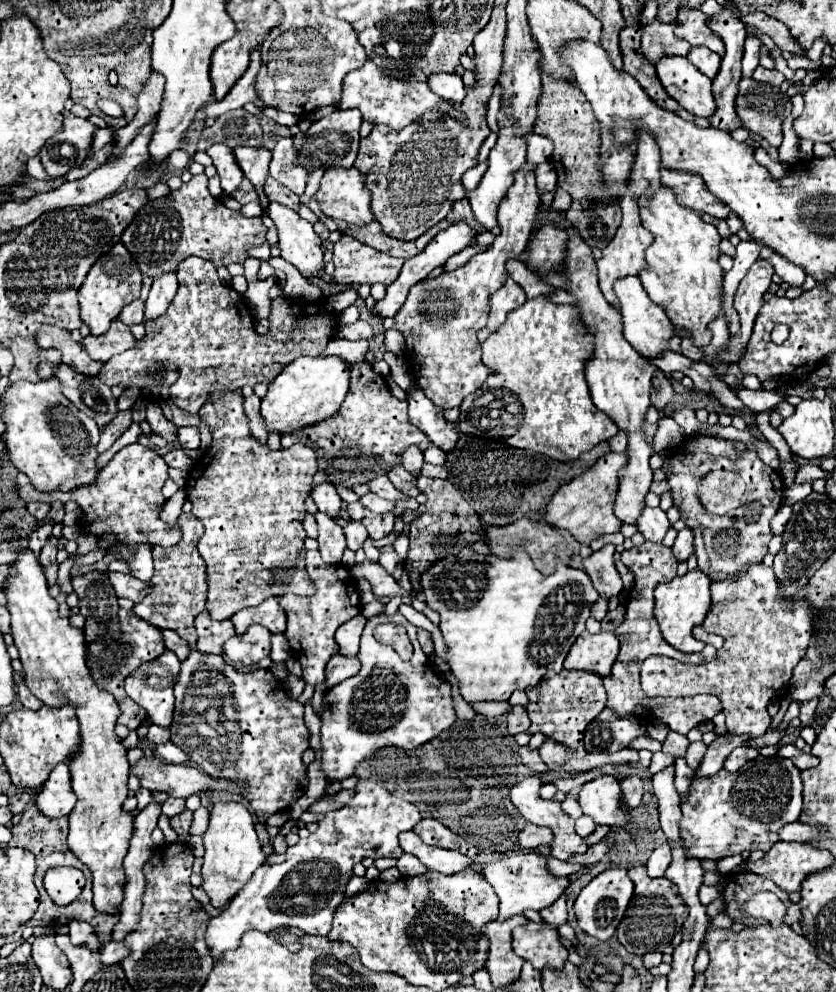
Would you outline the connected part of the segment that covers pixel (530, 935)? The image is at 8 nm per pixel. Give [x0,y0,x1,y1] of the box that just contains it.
[513,920,567,970]

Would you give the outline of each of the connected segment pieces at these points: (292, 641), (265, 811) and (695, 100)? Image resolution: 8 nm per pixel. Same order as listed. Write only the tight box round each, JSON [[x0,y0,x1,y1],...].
[[279,550,361,684],[169,648,309,818],[657,56,715,118]]

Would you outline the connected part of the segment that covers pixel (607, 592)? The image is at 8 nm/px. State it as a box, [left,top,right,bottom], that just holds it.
[583,544,623,598]

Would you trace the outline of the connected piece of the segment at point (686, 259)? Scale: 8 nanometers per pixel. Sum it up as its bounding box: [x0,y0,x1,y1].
[639,186,723,346]

